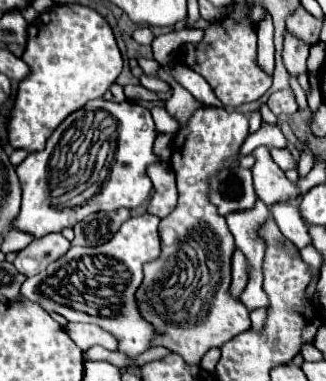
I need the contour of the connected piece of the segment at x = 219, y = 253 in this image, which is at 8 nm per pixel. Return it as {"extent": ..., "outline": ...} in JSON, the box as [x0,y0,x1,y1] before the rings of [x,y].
{"extent":[139,107,251,365],"outline":[[[199,107],[173,137],[171,145],[171,151],[179,155],[179,159],[171,155],[169,161],[177,177],[179,199],[175,209],[159,223],[163,255],[143,265],[139,313],[159,331],[159,339],[155,339],[153,347],[171,349],[191,365],[199,365],[211,347],[221,347],[235,335],[251,329],[247,307],[229,293],[235,241],[231,239],[225,219],[207,199],[207,177],[235,163],[233,157],[247,135],[249,119],[243,113]]]}

